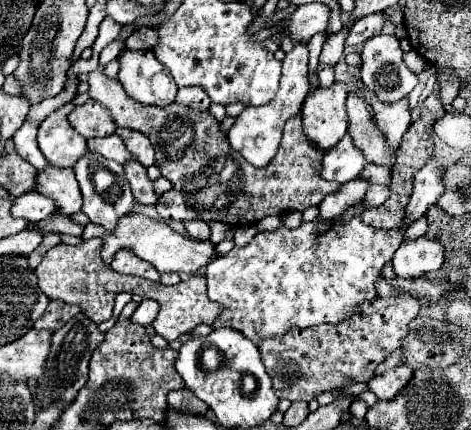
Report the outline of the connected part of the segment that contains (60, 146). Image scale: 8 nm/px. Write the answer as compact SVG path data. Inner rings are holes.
M72 103L64 105L62 109L50 113L38 127L38 147L46 161L58 169L74 167L76 161L88 153L86 139L64 119L64 115L74 108L76 106Z

